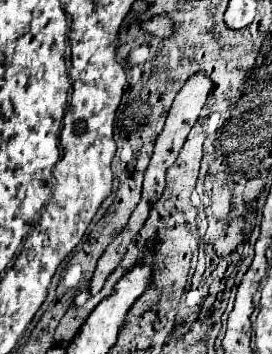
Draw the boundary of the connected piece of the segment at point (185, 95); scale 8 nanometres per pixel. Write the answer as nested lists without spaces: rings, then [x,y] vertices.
[[[199,72],[199,74],[191,76],[191,78],[185,82],[185,86],[181,88],[181,92],[177,94],[175,102],[173,102],[173,106],[171,106],[171,110],[169,110],[169,114],[167,114],[167,122],[165,122],[165,126],[163,126],[163,132],[157,136],[157,142],[155,142],[155,150],[153,150],[153,156],[151,156],[151,164],[149,164],[149,168],[147,168],[147,172],[145,172],[145,180],[143,180],[141,202],[137,204],[137,208],[133,210],[133,214],[131,214],[127,226],[123,228],[123,232],[121,232],[115,240],[133,240],[133,238],[139,234],[139,230],[143,228],[143,224],[145,224],[145,220],[147,220],[147,216],[149,216],[151,206],[153,206],[153,204],[161,198],[161,194],[163,194],[163,188],[165,188],[165,172],[175,164],[175,160],[177,160],[177,156],[179,156],[179,152],[181,152],[181,146],[185,144],[185,138],[187,138],[187,134],[191,132],[195,120],[199,118],[199,112],[201,112],[201,108],[203,108],[203,104],[205,104],[205,100],[207,100],[207,94],[211,92],[211,86],[213,86],[213,84],[211,84],[209,76],[205,76],[203,72]]]

